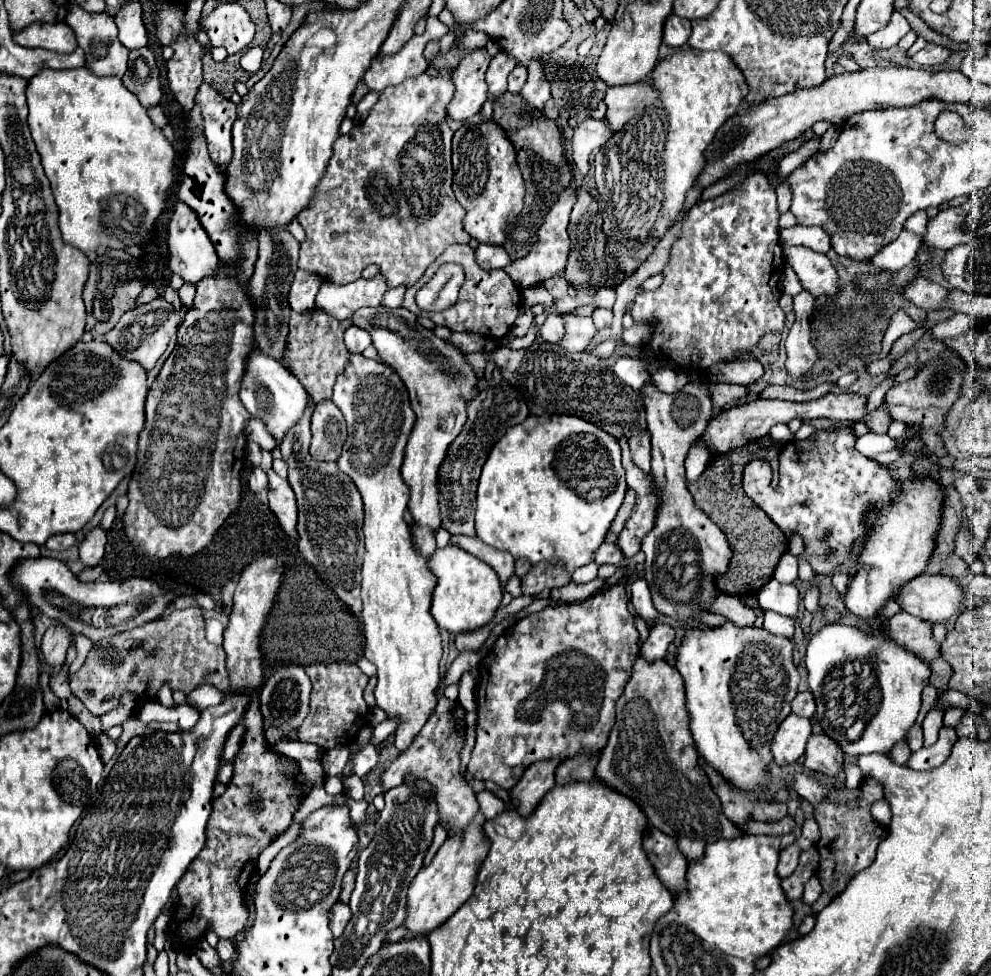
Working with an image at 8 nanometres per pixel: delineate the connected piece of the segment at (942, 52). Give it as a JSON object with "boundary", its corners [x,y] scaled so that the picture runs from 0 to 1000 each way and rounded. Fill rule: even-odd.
{"boundary":[[[935,45],[931,51],[921,55],[919,59],[921,59],[921,64],[925,64],[929,68],[943,68],[943,66],[952,66],[958,57],[960,57],[960,53],[956,49],[950,49],[946,45]]]}

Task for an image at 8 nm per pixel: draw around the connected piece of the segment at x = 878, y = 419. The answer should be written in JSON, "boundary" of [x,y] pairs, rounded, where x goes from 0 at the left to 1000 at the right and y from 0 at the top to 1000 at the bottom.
{"boundary":[[[887,416],[883,422],[879,422],[879,424],[875,426],[875,430],[873,430],[875,439],[877,439],[881,445],[893,445],[895,439],[897,439],[897,432],[899,432],[899,428],[893,424],[891,416]]]}

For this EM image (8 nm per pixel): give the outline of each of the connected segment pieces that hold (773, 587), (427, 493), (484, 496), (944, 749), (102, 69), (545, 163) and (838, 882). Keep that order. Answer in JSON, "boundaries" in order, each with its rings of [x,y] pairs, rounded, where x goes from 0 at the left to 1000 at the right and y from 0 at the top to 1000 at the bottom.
{"boundaries":[[[[778,592],[766,605],[766,619],[770,625],[782,625],[790,631],[800,633],[806,627],[806,607],[800,598],[788,598]]],[[[364,316],[354,326],[356,332],[368,336],[374,342],[382,365],[405,385],[413,402],[413,412],[419,422],[419,436],[409,457],[405,488],[415,504],[415,555],[425,570],[435,570],[441,561],[439,545],[445,537],[441,520],[441,480],[445,477],[453,455],[469,434],[469,414],[481,404],[481,385],[469,371],[465,359],[461,359],[457,352],[451,352],[449,348],[443,348],[435,338],[427,336],[421,330],[421,324],[409,316]]],[[[536,424],[530,432],[510,443],[487,475],[481,500],[481,549],[502,564],[512,564],[518,572],[532,572],[536,578],[562,572],[578,586],[598,576],[598,566],[608,557],[631,504],[633,494],[627,477],[627,457],[617,445],[582,426]]],[[[956,744],[950,746],[948,758],[939,766],[929,766],[921,770],[915,785],[921,789],[939,789],[939,787],[950,785],[958,777],[958,770],[964,758],[966,758],[966,752],[962,746],[956,746]]],[[[74,6],[70,10],[68,18],[66,18],[66,25],[76,31],[80,47],[90,57],[88,70],[92,70],[98,78],[118,78],[118,80],[122,80],[128,74],[130,51],[120,43],[120,39],[118,39],[118,27],[116,27],[116,23],[114,23],[114,18],[110,14],[106,14],[106,12],[102,12],[102,14],[90,14],[90,12],[82,10],[80,6]]],[[[510,94],[506,98],[495,98],[495,102],[497,102],[497,125],[502,125],[510,133],[512,141],[520,150],[522,168],[532,193],[530,213],[526,215],[522,225],[514,230],[512,246],[508,250],[516,266],[524,266],[530,264],[538,254],[538,250],[542,248],[542,236],[546,232],[546,225],[550,223],[550,217],[558,211],[562,197],[566,197],[566,193],[572,193],[576,189],[578,178],[570,164],[568,141],[560,125],[556,125],[544,115],[534,115],[534,109],[526,102],[526,98],[518,98],[516,94]]],[[[804,791],[802,793],[802,811],[810,818],[814,818],[820,828],[822,828],[822,840],[826,844],[828,850],[828,859],[822,865],[822,871],[826,873],[826,887],[824,887],[824,900],[830,908],[830,916],[828,920],[820,926],[820,934],[828,934],[843,918],[847,918],[857,902],[869,893],[871,889],[875,889],[881,881],[883,881],[883,871],[885,865],[895,857],[895,848],[885,844],[877,832],[879,824],[883,820],[891,818],[891,805],[881,799],[881,797],[873,797],[869,801],[869,814],[855,822],[855,824],[847,824],[847,822],[835,822],[835,816],[839,814],[839,809],[843,807],[843,803],[828,803],[822,797],[818,797],[812,791]]]]}

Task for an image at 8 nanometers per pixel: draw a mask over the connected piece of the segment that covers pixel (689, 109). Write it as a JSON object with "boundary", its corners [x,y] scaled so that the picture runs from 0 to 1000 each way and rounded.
{"boundary":[[[683,51],[665,61],[657,74],[657,88],[665,94],[663,105],[639,119],[600,160],[600,189],[608,215],[608,236],[615,242],[613,258],[617,266],[623,268],[635,283],[647,268],[651,268],[651,264],[659,258],[661,248],[683,223],[693,195],[699,191],[703,176],[709,172],[709,154],[717,148],[724,131],[736,123],[736,119],[744,117],[752,94],[756,92],[748,72],[742,70],[734,55],[707,51]]]}

